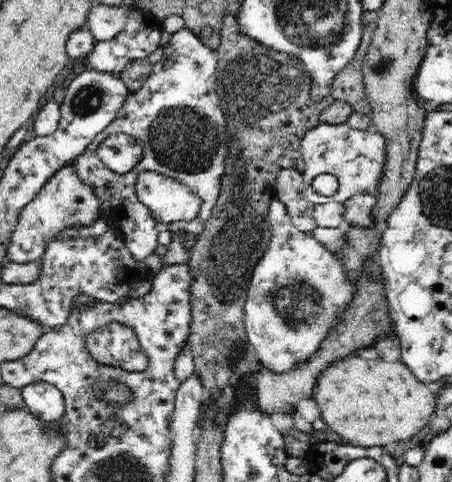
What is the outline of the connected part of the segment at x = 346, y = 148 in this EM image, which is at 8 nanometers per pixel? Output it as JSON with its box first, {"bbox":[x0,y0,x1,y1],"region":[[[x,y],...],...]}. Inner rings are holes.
{"bbox":[299,122,385,204],"region":[[[319,122],[312,129],[306,130],[299,141],[299,153],[305,161],[301,174],[303,175],[303,197],[313,204],[330,202],[344,203],[358,194],[370,194],[375,198],[379,194],[379,185],[383,165],[385,164],[385,139],[377,130],[366,131],[354,129],[348,124]],[[320,173],[332,173],[338,178],[339,189],[332,197],[323,197],[314,191],[312,182]]]}

